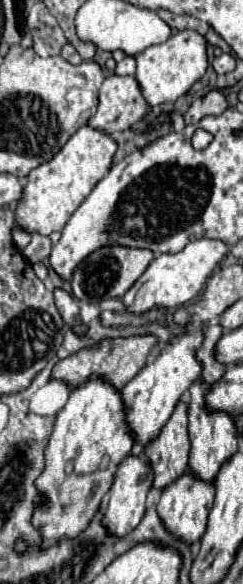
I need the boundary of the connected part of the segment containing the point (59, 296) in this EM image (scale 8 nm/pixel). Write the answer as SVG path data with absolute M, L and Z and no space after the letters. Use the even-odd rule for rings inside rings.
M54 288L54 300L56 300L56 306L58 306L62 318L66 320L66 324L70 324L74 332L82 334L86 328L80 322L76 322L76 316L78 316L76 300L68 292L64 292L62 288Z

